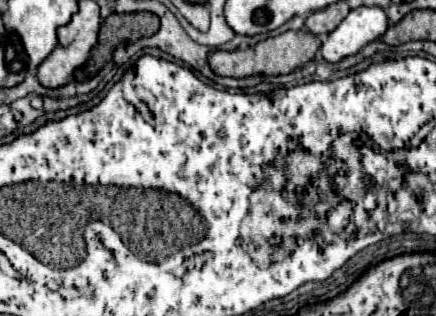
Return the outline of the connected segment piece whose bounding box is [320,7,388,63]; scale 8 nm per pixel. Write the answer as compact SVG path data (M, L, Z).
M356 7L334 31L328 33L320 53L326 61L336 63L348 55L358 53L364 45L384 35L386 27L388 17L382 7Z

